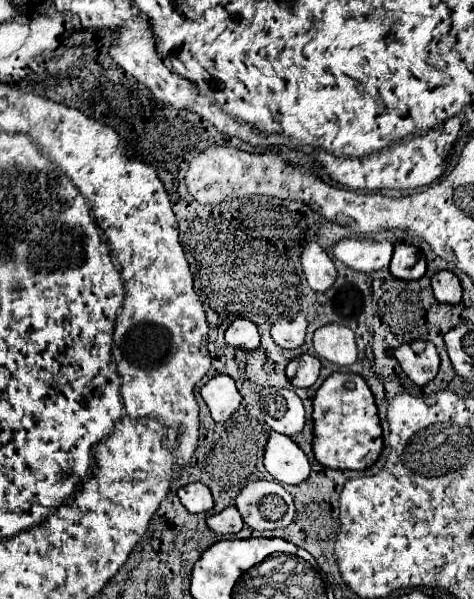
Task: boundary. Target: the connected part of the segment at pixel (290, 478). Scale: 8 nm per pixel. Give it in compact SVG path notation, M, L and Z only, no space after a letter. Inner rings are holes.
M270 432L264 466L280 484L300 484L310 476L306 454L288 436L276 432Z

